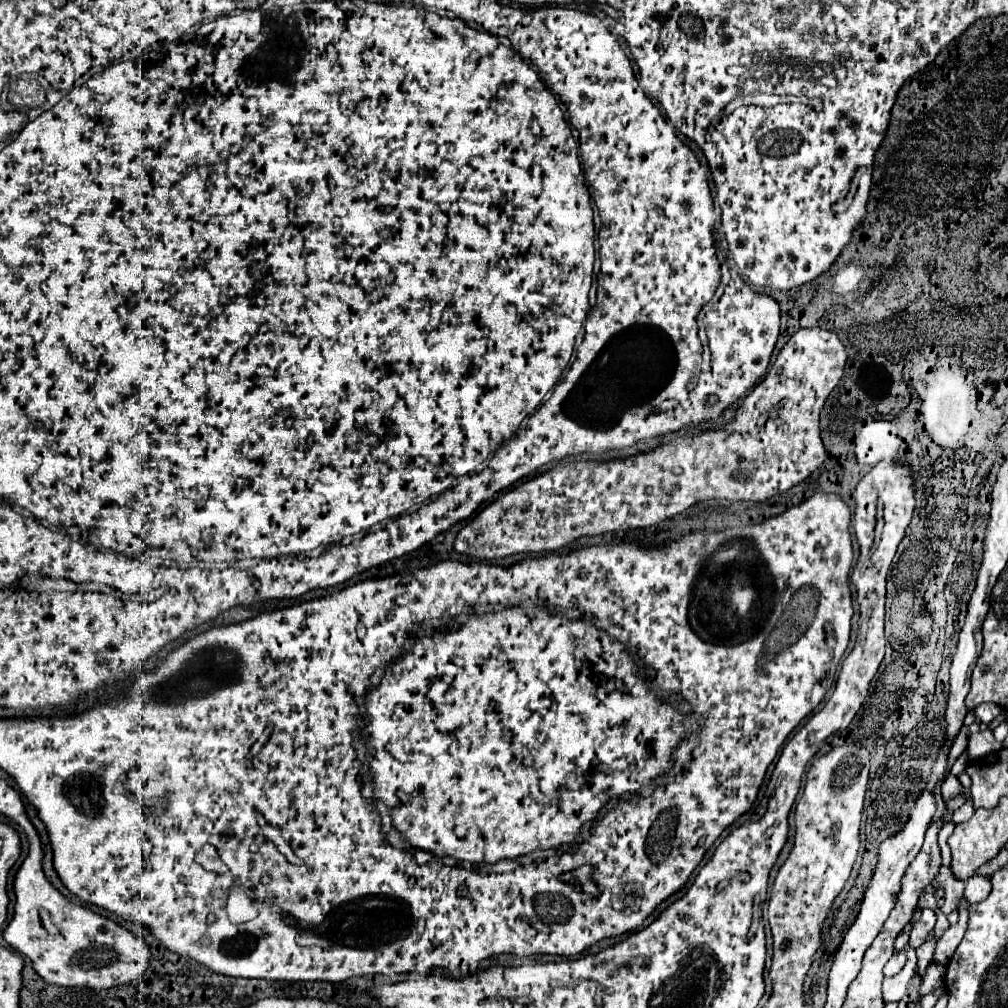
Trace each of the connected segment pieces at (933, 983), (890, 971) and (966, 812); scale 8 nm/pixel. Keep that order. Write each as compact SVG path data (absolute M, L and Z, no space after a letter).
M935 964L935 966L929 966L927 968L927 974L923 978L923 984L921 984L921 996L923 994L929 994L933 988L941 986L945 980L945 966L943 964Z
M901 950L901 954L899 956L893 956L887 964L885 964L885 968L883 968L883 974L887 976L887 978L891 978L891 976L895 976L901 968L903 968L903 964L905 964L905 950Z
M968 797L967 801L957 809L952 817L952 822L955 824L965 822L969 820L974 814L973 802L971 797Z

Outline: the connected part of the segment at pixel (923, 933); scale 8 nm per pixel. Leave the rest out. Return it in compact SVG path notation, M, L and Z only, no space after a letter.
M925 908L923 914L921 914L921 918L917 920L917 924L913 924L913 930L911 930L911 936L909 936L909 944L911 944L913 948L919 948L919 946L925 942L927 934L929 934L929 932L933 930L933 926L935 926L935 920L937 920L935 910Z

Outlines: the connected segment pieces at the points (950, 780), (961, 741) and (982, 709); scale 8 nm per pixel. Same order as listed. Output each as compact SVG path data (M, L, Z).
M949 774L949 776L947 776L947 780L945 780L945 782L943 782L943 786L941 786L943 802L953 800L953 798L957 798L957 796L961 796L961 794L963 794L963 786L961 786L959 778L957 778L957 776L953 776L953 774Z
M963 726L957 735L953 746L949 752L949 770L947 770L946 776L950 773L950 768L956 759L966 750L968 745L967 734L969 732L969 728L967 726Z
M979 704L973 712L975 712L977 720L993 720L1001 714L1001 708L997 704Z

